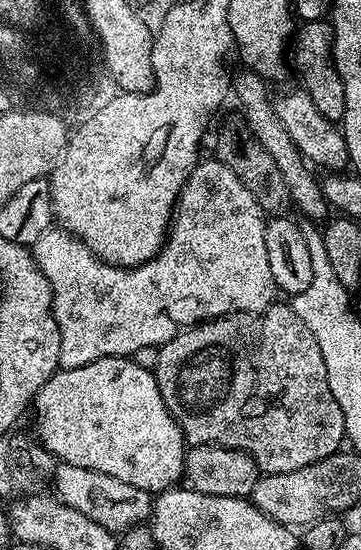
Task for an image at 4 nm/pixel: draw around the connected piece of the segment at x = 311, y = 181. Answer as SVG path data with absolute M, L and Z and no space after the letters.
M244 69L243 74L234 75L233 78L233 98L239 101L239 106L243 109L243 114L247 117L247 126L251 129L250 137L261 144L261 148L269 155L273 156L274 163L278 165L278 170L285 176L285 183L289 188L291 205L297 211L303 213L302 217L307 220L326 219L329 214L327 198L323 195L323 187L320 179L315 179L316 171L312 169L302 152L293 144L289 138L289 132L285 132L281 120L277 120L275 106L272 97L268 94L268 83L260 74L254 74L252 70Z

